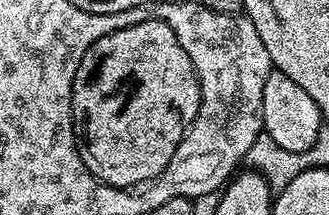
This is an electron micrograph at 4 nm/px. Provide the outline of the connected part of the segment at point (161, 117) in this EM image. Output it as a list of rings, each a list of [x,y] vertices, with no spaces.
[[[150,16],[127,28],[119,28],[99,40],[95,40],[95,44],[91,44],[91,48],[87,48],[73,81],[73,139],[77,142],[79,156],[85,167],[106,186],[137,188],[142,184],[148,184],[160,176],[163,168],[167,168],[167,164],[171,164],[171,156],[175,156],[175,148],[179,148],[185,131],[195,120],[200,103],[201,89],[197,79],[197,69],[193,67],[191,56],[187,56],[187,52],[183,52],[183,44],[179,44],[179,40],[175,40],[175,32],[171,32],[171,28],[167,28],[167,24],[160,22],[156,16]]]

